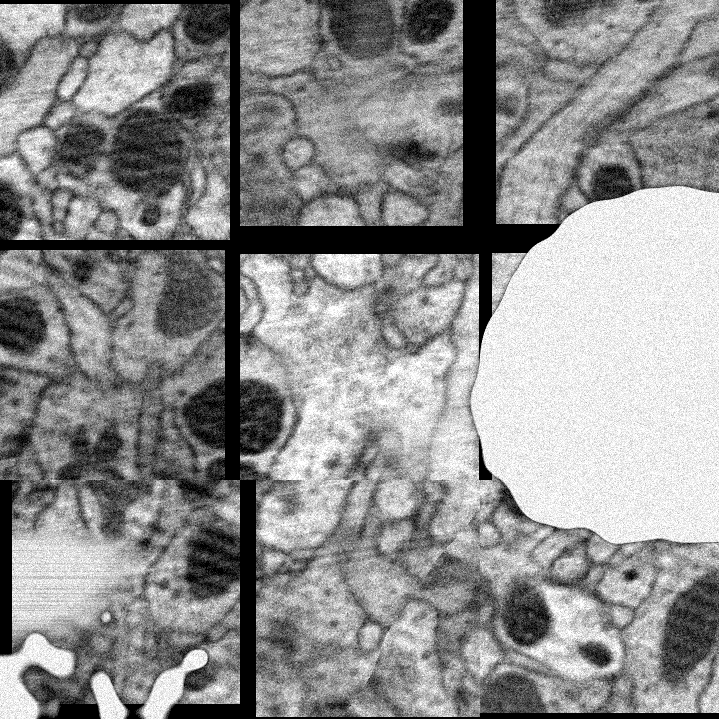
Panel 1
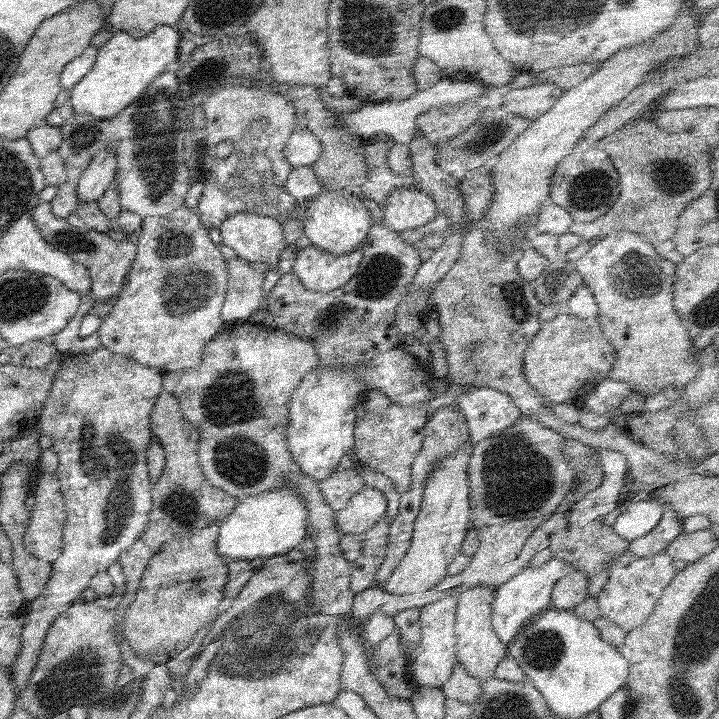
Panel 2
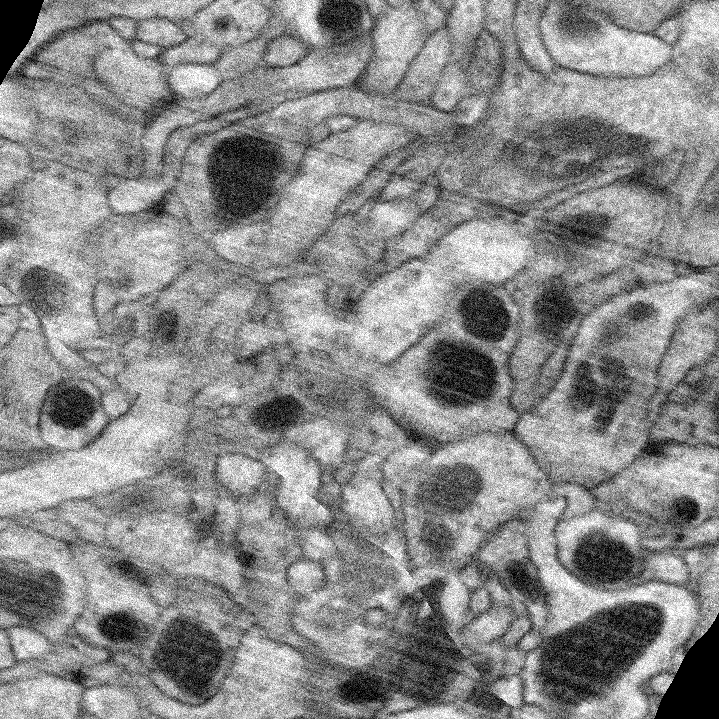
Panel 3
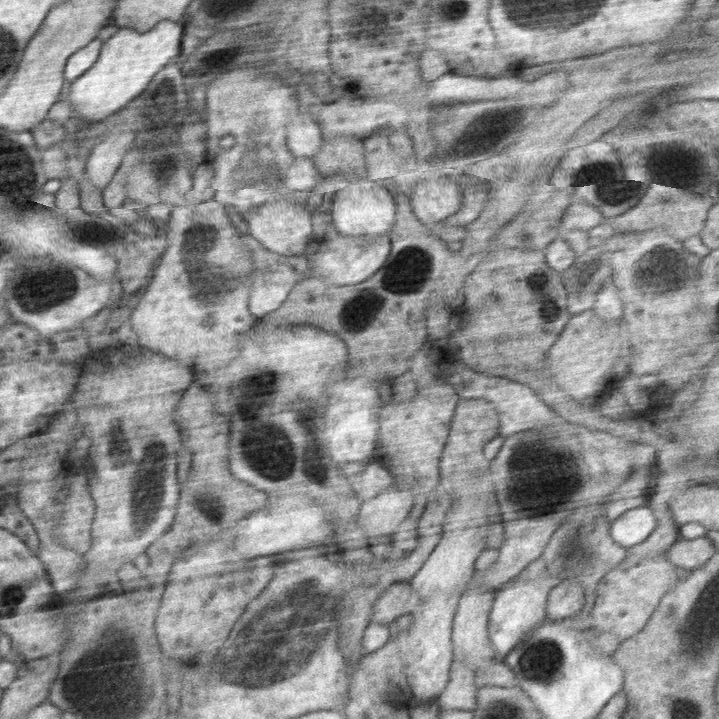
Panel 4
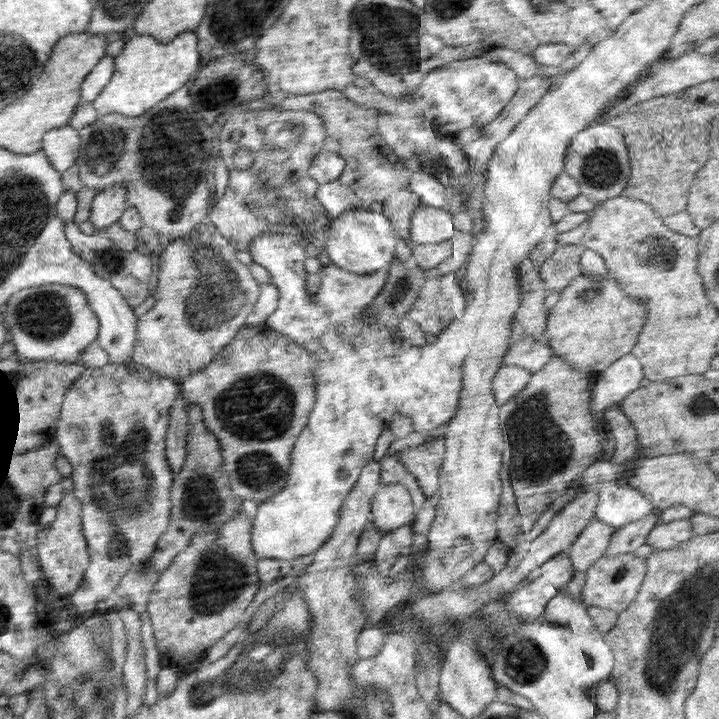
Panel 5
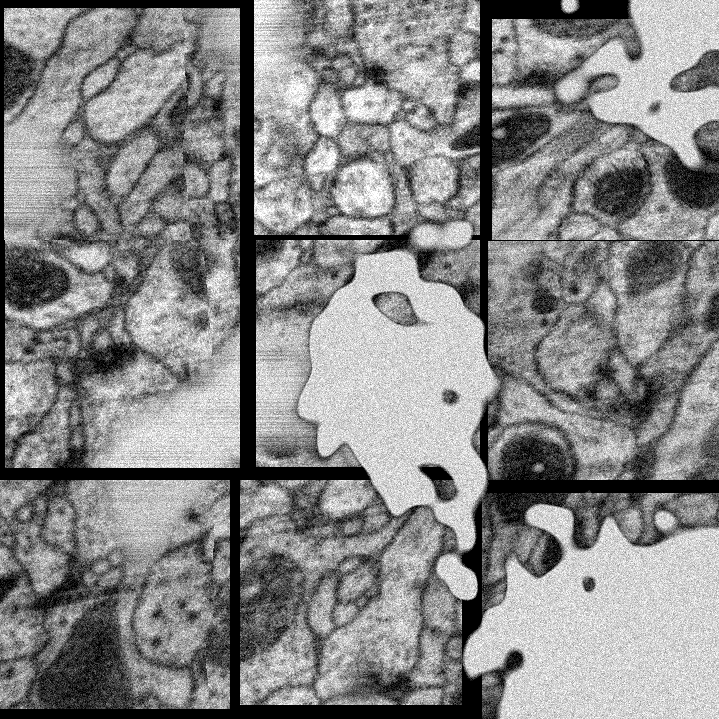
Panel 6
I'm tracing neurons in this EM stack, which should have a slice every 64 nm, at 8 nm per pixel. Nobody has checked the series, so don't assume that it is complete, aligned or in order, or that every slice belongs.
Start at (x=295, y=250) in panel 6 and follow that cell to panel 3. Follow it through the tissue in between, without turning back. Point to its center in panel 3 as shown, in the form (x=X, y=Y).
(x=396, y=469)

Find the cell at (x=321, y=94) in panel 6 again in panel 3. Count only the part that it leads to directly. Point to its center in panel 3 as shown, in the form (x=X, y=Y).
(x=304, y=575)

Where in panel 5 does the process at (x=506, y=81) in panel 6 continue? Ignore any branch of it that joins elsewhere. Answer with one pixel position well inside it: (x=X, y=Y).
(x=463, y=8)

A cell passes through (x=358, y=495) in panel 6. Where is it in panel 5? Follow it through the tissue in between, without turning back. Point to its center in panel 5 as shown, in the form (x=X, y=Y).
(x=393, y=507)

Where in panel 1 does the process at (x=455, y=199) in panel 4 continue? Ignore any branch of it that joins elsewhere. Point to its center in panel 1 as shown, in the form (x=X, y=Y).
(x=400, y=212)

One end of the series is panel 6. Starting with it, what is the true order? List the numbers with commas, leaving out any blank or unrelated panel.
6, 4, 2, 3, 5, 1

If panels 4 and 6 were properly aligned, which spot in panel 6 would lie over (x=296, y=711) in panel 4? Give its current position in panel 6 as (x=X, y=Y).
(x=265, y=686)

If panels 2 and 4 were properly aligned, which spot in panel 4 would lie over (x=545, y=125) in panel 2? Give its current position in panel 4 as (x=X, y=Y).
(x=548, y=118)

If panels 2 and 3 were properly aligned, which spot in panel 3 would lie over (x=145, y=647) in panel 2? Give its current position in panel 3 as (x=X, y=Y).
(x=655, y=196)

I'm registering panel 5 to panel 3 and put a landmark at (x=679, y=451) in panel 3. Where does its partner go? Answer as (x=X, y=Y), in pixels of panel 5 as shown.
(x=24, y=443)

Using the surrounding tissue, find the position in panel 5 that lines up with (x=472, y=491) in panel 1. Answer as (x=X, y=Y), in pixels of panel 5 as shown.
(x=470, y=496)

